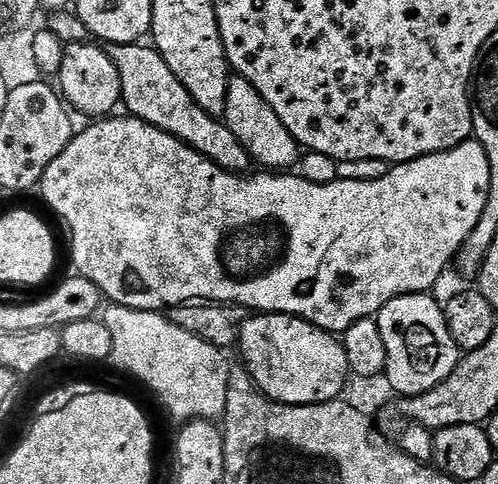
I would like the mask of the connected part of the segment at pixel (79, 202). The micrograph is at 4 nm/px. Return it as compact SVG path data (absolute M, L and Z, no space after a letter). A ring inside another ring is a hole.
M113 115L108 119L97 119L92 123L86 124L89 126L87 126L78 137L76 134L76 136L70 140L69 146L63 151L63 155L59 155L59 159L55 159L55 163L51 163L51 167L47 167L47 171L43 175L39 186L39 193L45 196L46 203L65 220L66 227L73 232L73 265L77 268L74 270L76 270L80 276L87 278L91 283L95 283L95 287L100 291L102 298L104 298L106 302L114 305L122 305L128 309L137 309L141 313L152 313L154 311L169 311L165 309L171 308L170 310L172 310L174 307L185 307L190 303L216 303L220 306L236 306L245 311L256 311L257 313L288 313L294 317L302 317L304 321L310 321L311 324L317 326L318 329L323 329L327 333L341 335L359 319L363 319L364 317L376 318L381 308L387 303L391 303L391 299L402 297L408 293L429 293L430 290L432 290L435 279L446 269L450 262L456 258L458 251L460 251L461 246L465 243L465 238L469 236L470 231L472 231L474 227L472 220L461 221L461 173L457 170L461 165L461 161L459 158L453 157L457 155L450 155L448 152L432 153L431 155L420 157L414 161L402 161L394 164L392 168L390 168L389 173L371 182L351 182L336 179L327 182L325 185L316 185L313 182L305 180L305 178L300 175L289 177L293 175L274 175L269 171L261 171L258 177L249 177L250 175L230 173L229 170L222 169L221 166L210 161L209 158L203 156L202 153L192 149L189 145L183 144L178 137L173 137L169 133L163 132L162 129L156 129L155 126L149 125L145 121L140 121L138 117L130 117L128 115L122 115L122 117L117 116L118 115ZM448 169L453 170L450 171L449 178L445 181L444 173L447 172Z

